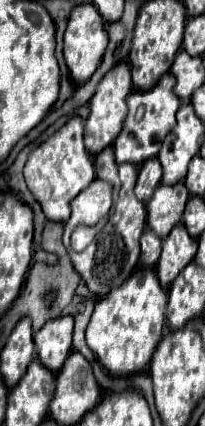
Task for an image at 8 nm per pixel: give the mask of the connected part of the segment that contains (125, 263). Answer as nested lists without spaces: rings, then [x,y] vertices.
[[[120,164],[118,172],[120,172],[120,182],[122,182],[120,198],[118,198],[118,202],[114,206],[112,216],[106,220],[102,230],[96,232],[94,240],[86,246],[86,250],[82,250],[82,252],[70,250],[70,234],[74,232],[74,228],[84,224],[84,222],[92,222],[92,216],[90,216],[90,220],[80,218],[82,192],[76,196],[76,200],[72,204],[70,220],[64,224],[64,246],[66,246],[66,250],[68,250],[70,258],[72,258],[72,264],[74,264],[76,272],[82,276],[82,280],[86,282],[86,286],[90,288],[90,292],[98,294],[98,296],[106,296],[112,288],[118,288],[132,274],[132,270],[138,264],[138,256],[140,256],[138,238],[140,238],[142,230],[146,228],[146,204],[134,196],[138,170],[136,170],[134,164]]]

